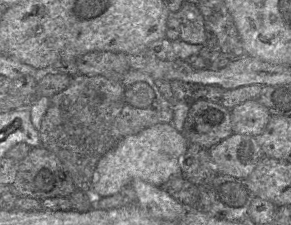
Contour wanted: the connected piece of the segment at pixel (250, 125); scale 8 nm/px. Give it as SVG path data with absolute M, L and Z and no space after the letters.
M258 99L247 100L230 111L233 133L255 137L265 130L272 117Z

